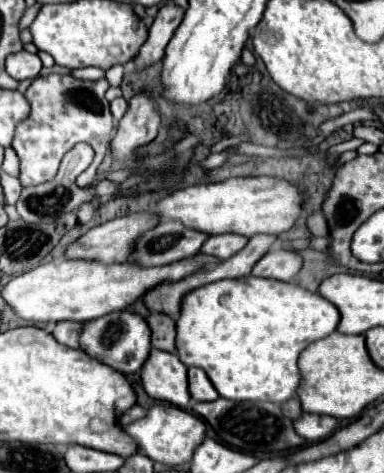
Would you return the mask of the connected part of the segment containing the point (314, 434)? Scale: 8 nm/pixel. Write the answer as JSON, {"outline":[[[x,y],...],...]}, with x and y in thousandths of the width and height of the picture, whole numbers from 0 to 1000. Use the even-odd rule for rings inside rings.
{"outline":[[[789,875],[763,892],[768,913],[789,922],[805,934],[831,934],[862,922],[878,909],[878,888],[862,879],[831,879],[831,875]]]}

